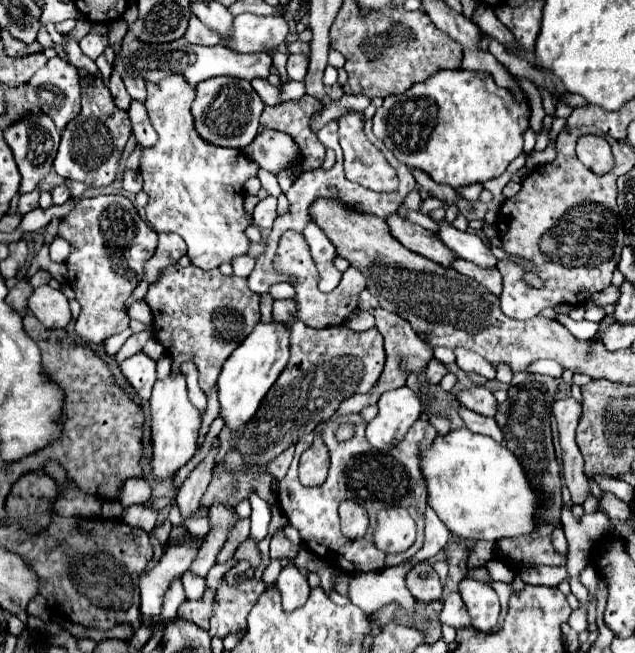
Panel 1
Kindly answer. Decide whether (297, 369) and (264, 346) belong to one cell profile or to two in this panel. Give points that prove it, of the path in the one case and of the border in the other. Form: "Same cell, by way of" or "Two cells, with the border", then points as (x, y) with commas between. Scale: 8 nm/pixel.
Two cells, with the border (242, 428), (258, 412), (259, 405), (262, 404), (269, 389), (275, 384), (279, 375), (288, 365), (290, 359), (289, 326)

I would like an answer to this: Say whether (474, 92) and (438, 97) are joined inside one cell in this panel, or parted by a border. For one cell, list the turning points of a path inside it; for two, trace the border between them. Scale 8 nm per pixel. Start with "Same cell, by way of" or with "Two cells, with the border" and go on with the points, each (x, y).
Same cell, by way of (436, 85)

